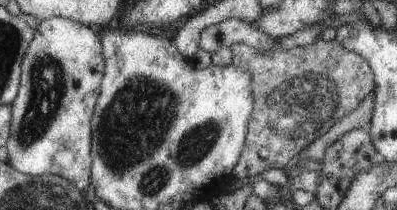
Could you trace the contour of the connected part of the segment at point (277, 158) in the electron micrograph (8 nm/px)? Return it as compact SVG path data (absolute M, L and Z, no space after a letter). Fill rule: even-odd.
M318 39L311 45L294 47L287 51L270 48L256 50L238 43L229 46L231 63L251 74L251 93L254 95L254 111L247 122L247 136L243 152L235 164L236 179L252 178L270 168L284 169L288 160L300 150L322 136L330 126L360 104L375 88L374 72L359 54L348 51L336 39Z

